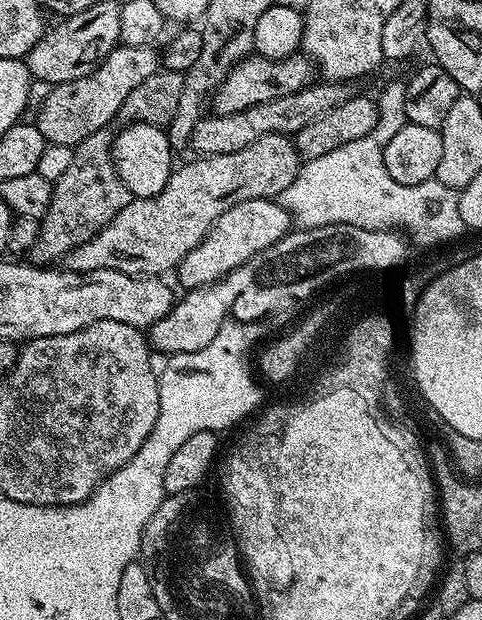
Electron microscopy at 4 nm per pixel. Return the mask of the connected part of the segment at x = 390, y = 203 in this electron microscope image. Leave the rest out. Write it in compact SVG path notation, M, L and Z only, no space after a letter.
M406 82L391 83L377 95L379 113L369 134L357 137L357 141L349 141L349 145L341 145L341 149L333 149L333 153L325 153L325 157L306 160L300 166L293 185L289 185L281 196L283 208L300 228L336 220L350 220L369 227L393 225L408 230L421 240L419 247L423 249L434 243L447 243L464 234L456 188L439 187L436 190L431 183L406 187L393 181L393 177L389 177L389 169L385 169L385 145L389 145L389 141L393 141L393 133L407 123L406 88Z

